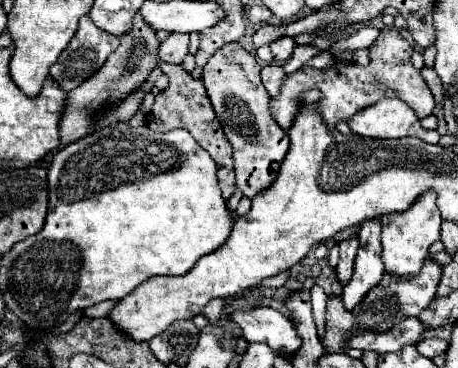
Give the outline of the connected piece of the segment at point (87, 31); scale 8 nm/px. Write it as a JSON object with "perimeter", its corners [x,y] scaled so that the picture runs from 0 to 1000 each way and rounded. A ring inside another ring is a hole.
{"perimeter":[[[181,43],[172,54],[172,76],[164,87],[164,98],[155,103],[155,114],[146,120],[146,130],[129,147],[124,168],[111,179],[107,190],[107,207],[124,223],[124,234],[138,245],[138,250],[151,250],[159,239],[168,239],[177,223],[186,223],[199,201],[207,201],[225,168],[238,158],[238,147],[247,147],[260,125],[260,98],[251,92],[238,92],[221,76],[212,76],[194,43]]]}

